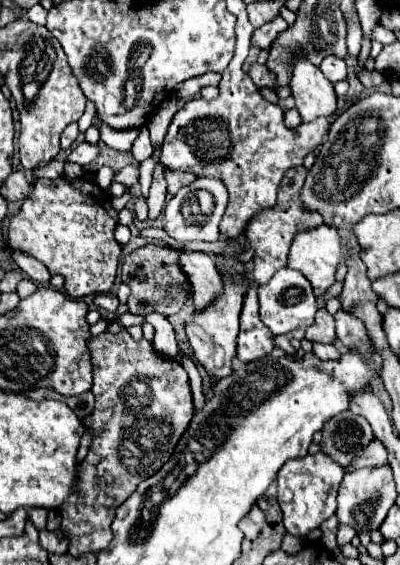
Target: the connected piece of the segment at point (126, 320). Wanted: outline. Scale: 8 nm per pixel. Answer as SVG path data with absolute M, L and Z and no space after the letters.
M124 312L124 314L114 316L114 318L118 318L118 322L120 322L124 328L130 328L130 326L134 326L134 324L138 324L138 326L144 326L144 324L146 324L146 318L144 318L144 316L134 316L134 314L130 314L130 312Z

